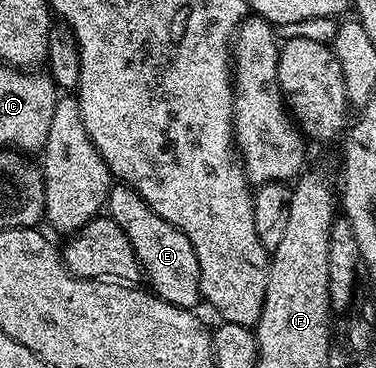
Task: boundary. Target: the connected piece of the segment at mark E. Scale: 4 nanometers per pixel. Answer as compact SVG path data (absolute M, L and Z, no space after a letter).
M115 182L106 197L105 210L109 218L124 229L128 241L132 241L132 249L138 258L138 265L143 276L150 278L149 286L153 294L159 295L173 307L187 309L197 308L202 299L200 289L200 265L196 261L196 249L176 225L164 221L160 213L156 213L136 193L136 189L128 183Z

